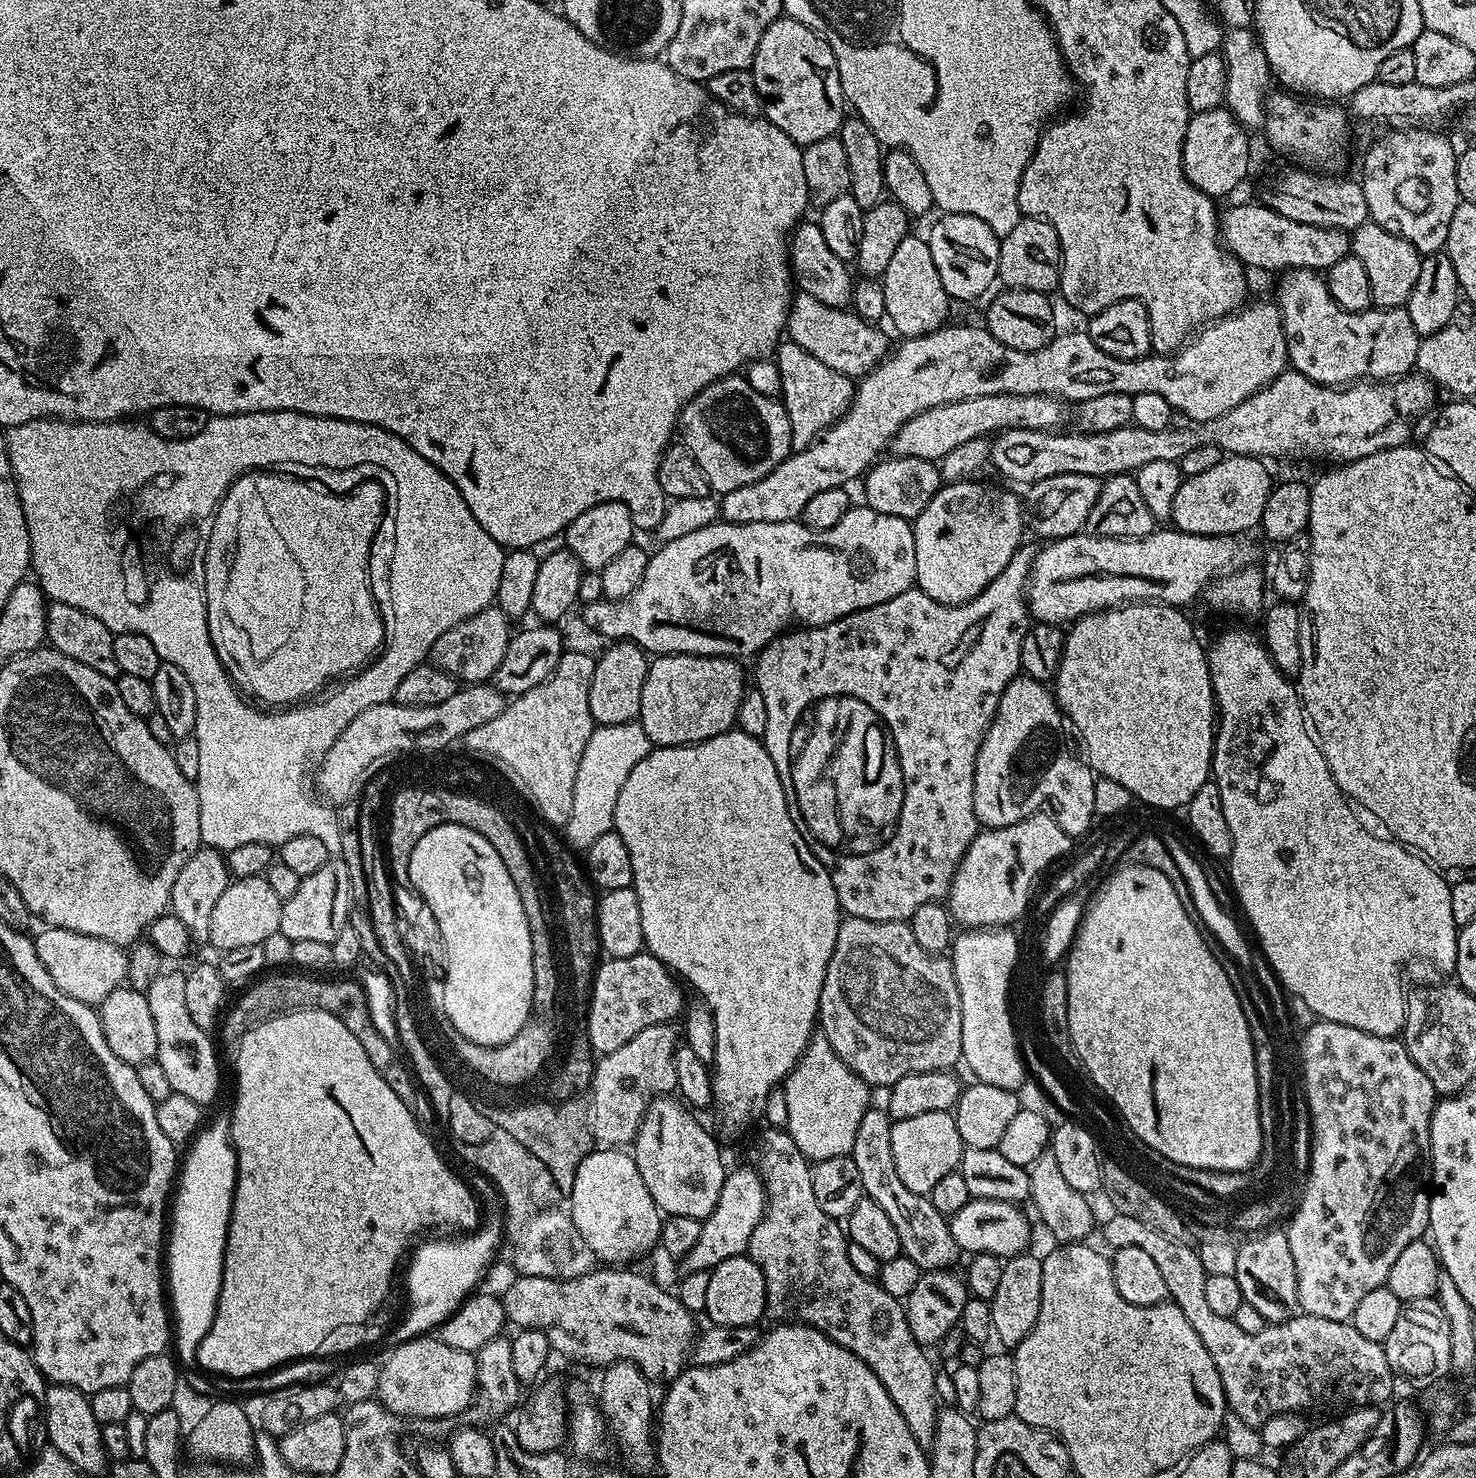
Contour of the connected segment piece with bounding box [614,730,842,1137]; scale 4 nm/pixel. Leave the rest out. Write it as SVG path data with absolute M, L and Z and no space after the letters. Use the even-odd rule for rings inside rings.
M729 730L697 744L683 744L680 748L653 747L648 756L642 758L634 770L630 770L630 778L626 778L622 794L618 794L618 806L614 806L614 830L622 842L626 842L630 866L634 866L631 888L638 894L638 910L642 910L644 948L671 968L681 981L689 980L700 995L697 997L712 1010L716 1027L714 1058L710 1065L712 1104L720 1119L719 1135L740 1136L744 1128L763 1117L769 1094L783 1085L818 1028L826 966L830 962L830 954L834 954L834 942L838 942L842 919L838 894L834 890L828 867L819 856L812 853L810 846L806 846L802 834L798 834L798 826L794 826L794 818L790 818L780 775L763 743L757 737L739 730Z

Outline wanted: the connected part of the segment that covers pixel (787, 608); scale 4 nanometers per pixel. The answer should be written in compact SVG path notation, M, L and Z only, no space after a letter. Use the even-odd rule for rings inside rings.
M853 506L849 508L848 513L842 518L842 522L838 522L838 526L834 526L830 530L822 530L821 532L816 532L812 528L808 528L796 520L787 520L786 522L754 522L753 524L717 522L710 526L706 526L702 530L694 530L694 534L686 534L682 538L674 538L674 542L660 544L657 549L657 552L653 551L651 555L649 555L646 574L642 578L642 582L638 582L636 589L628 595L627 600L630 602L646 602L651 606L648 614L650 635L647 640L643 641L642 647L645 653L659 654L661 656L686 654L687 656L730 656L733 658L745 658L744 656L749 656L749 658L752 658L759 654L770 641L775 640L778 634L783 634L789 630L799 630L801 628L822 628L826 624L842 619L843 616L851 615L852 612L857 612L858 610L869 608L870 606L878 606L882 602L890 602L890 598L898 598L898 594L902 594L907 588L913 587L916 582L916 563L914 562L914 534L912 533L912 524L902 518L894 518L890 514L878 514L878 510L874 510L867 506Z

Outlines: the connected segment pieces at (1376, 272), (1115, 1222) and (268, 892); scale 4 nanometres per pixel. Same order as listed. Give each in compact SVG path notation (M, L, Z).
M1366 223L1358 226L1350 233L1350 252L1362 262L1370 281L1370 298L1378 308L1402 308L1410 298L1410 290L1414 290L1414 282L1418 282L1418 270L1422 254L1406 238L1398 238L1390 234L1390 230L1382 230L1382 226Z
M1112 1214L1104 1224L1104 1240L1109 1244L1109 1249L1115 1250L1122 1246L1142 1246L1150 1259L1158 1266L1168 1287L1171 1303L1186 1314L1190 1326L1194 1326L1198 1338L1202 1338L1202 1346L1210 1350L1210 1358L1214 1358L1214 1366L1218 1366L1218 1374L1222 1378L1226 1408L1231 1415L1242 1418L1251 1428L1259 1429L1275 1416L1307 1413L1307 1408L1332 1408L1335 1404L1348 1404L1344 1406L1380 1406L1383 1400L1391 1401L1392 1379L1394 1373L1390 1362L1386 1362L1384 1345L1370 1342L1370 1338L1362 1338L1351 1322L1318 1318L1293 1314L1289 1320L1281 1324L1268 1324L1261 1332L1246 1334L1237 1326L1233 1318L1221 1318L1217 1312L1206 1302L1206 1278L1200 1261L1200 1253L1196 1248L1179 1245L1178 1242L1164 1237L1158 1230L1143 1225L1135 1218Z
M267 875L233 879L222 890L222 898L214 905L214 914L210 914L210 930L206 937L221 953L238 950L238 946L267 945L268 939L279 933L282 922L282 901L270 887Z

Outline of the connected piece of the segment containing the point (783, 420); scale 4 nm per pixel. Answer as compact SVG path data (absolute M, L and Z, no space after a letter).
M740 374L723 376L700 391L680 411L679 439L690 450L694 462L702 466L706 482L713 493L738 490L758 478L766 478L792 455L790 418L777 397L758 394L754 386Z

